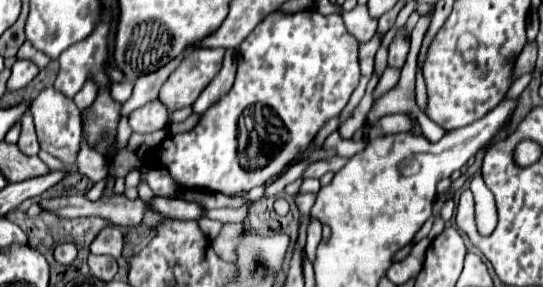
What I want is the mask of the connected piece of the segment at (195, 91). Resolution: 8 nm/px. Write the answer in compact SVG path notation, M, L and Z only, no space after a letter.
M195 48L185 54L181 66L177 66L159 90L159 102L167 106L169 114L191 106L199 98L207 82L221 68L223 54L223 48Z

